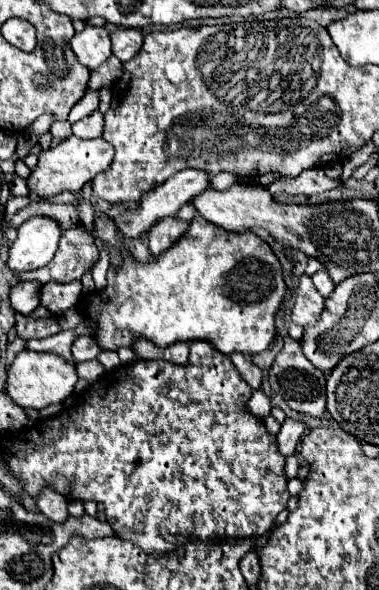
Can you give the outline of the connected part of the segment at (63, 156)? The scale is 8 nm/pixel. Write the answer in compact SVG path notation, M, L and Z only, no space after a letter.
M69 136L67 140L63 140L55 148L43 150L39 154L39 162L31 170L31 176L27 178L29 194L37 194L41 198L49 198L49 196L55 196L59 192L65 192L65 190L79 192L81 186L87 180L93 180L95 174L103 172L111 164L111 160L113 160L113 146L105 144L105 140L101 140L101 138L81 140L77 136Z

